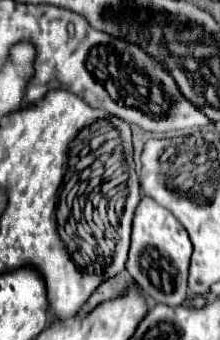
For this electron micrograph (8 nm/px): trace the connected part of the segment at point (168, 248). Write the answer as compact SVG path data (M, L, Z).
M149 196L141 198L133 220L133 236L127 258L127 272L133 280L159 304L181 306L187 298L187 268L191 258L191 240L183 224L167 212L163 206L155 204Z

